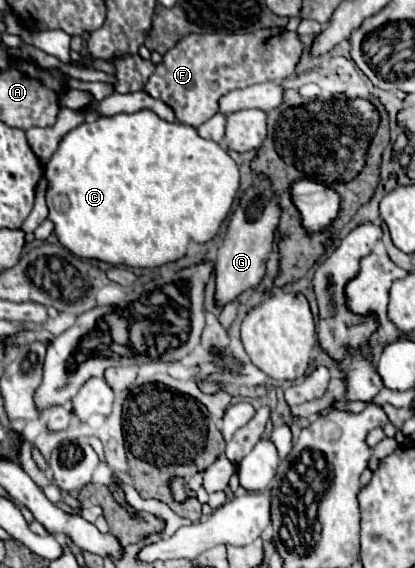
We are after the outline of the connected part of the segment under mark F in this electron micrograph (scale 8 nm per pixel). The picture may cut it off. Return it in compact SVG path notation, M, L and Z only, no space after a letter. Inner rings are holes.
M259 29L245 35L207 33L183 37L171 51L165 53L163 63L155 67L155 73L145 83L143 91L151 97L167 103L177 121L199 127L217 113L217 101L231 89L249 87L265 81L281 81L295 71L297 57L303 53L303 45L297 33L285 29Z

